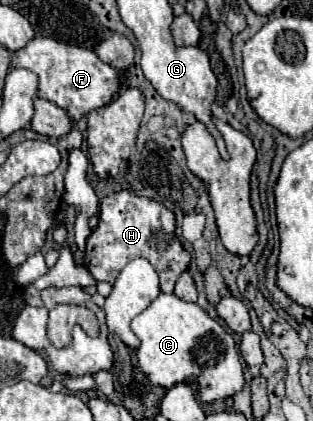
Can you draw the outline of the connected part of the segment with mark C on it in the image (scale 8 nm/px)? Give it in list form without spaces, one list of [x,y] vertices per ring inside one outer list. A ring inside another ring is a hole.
[[[159,294],[157,300],[133,318],[131,330],[141,340],[137,362],[151,384],[167,390],[181,382],[193,384],[201,402],[223,400],[241,392],[245,376],[235,334],[213,320],[199,304],[185,302],[175,294]]]

